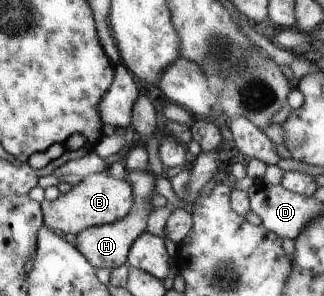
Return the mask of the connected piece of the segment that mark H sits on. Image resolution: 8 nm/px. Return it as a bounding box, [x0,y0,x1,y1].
[75,168,158,270]

